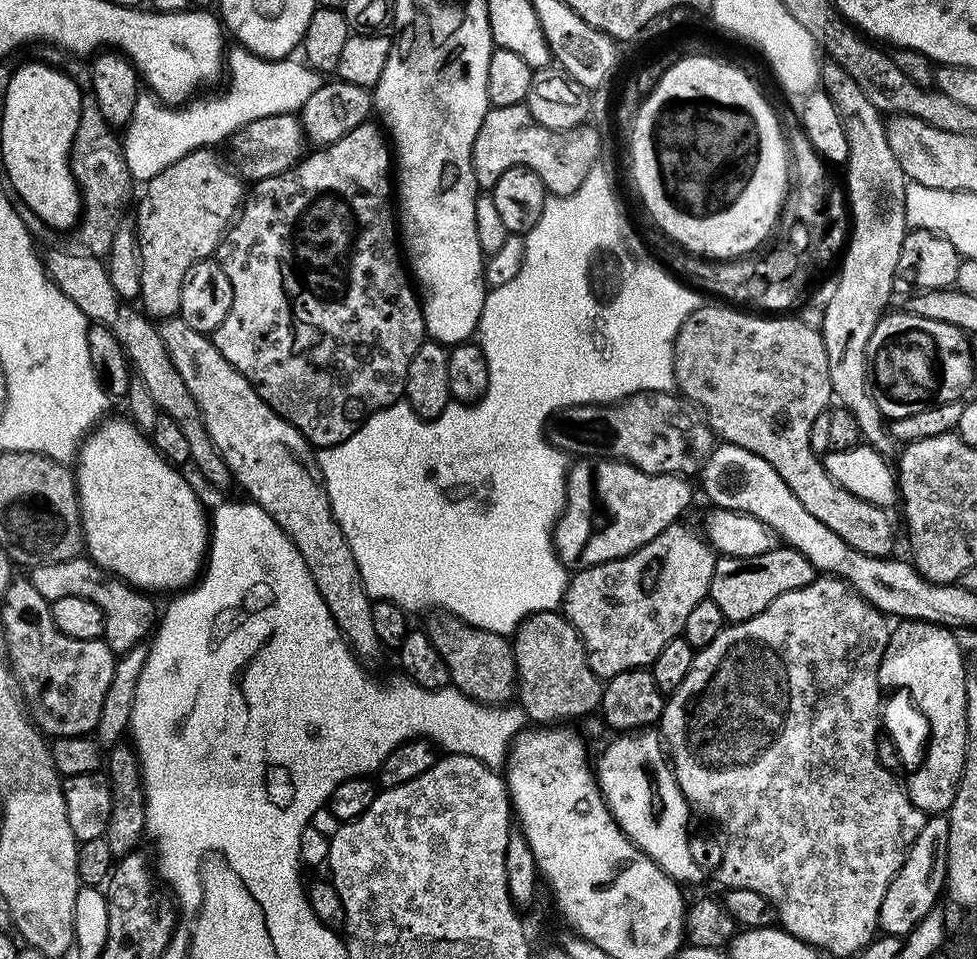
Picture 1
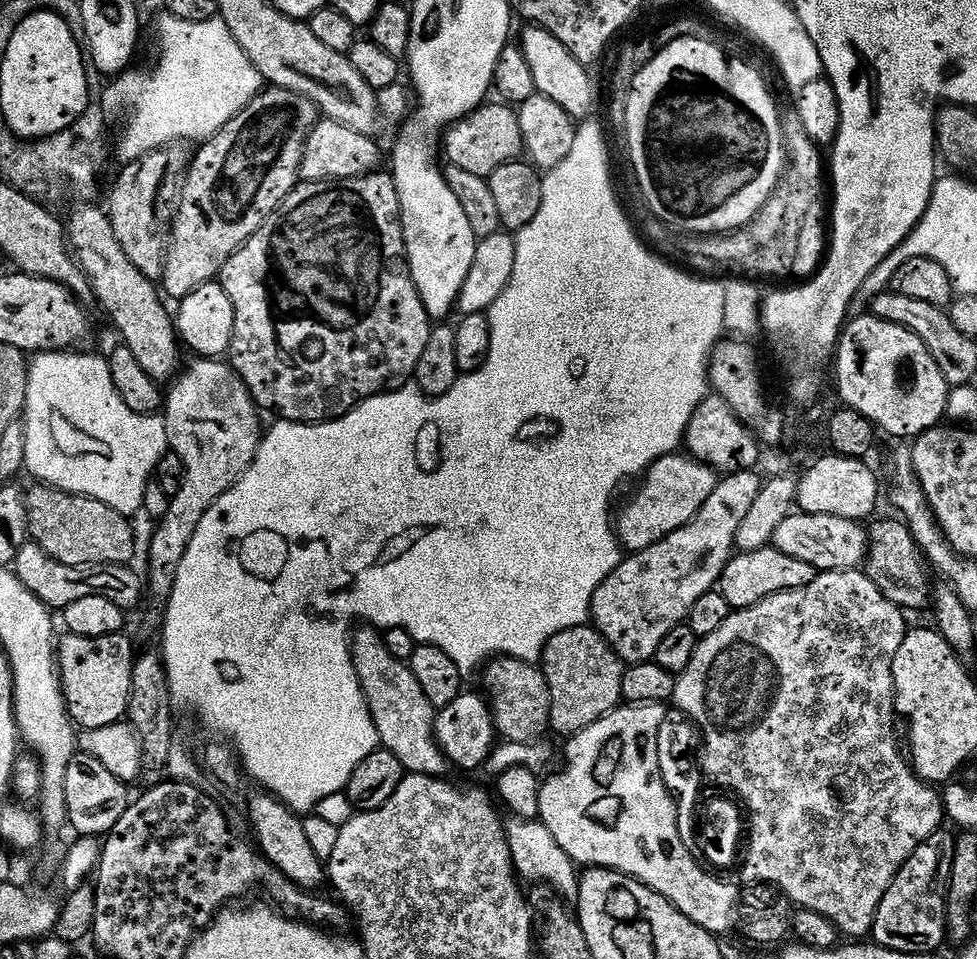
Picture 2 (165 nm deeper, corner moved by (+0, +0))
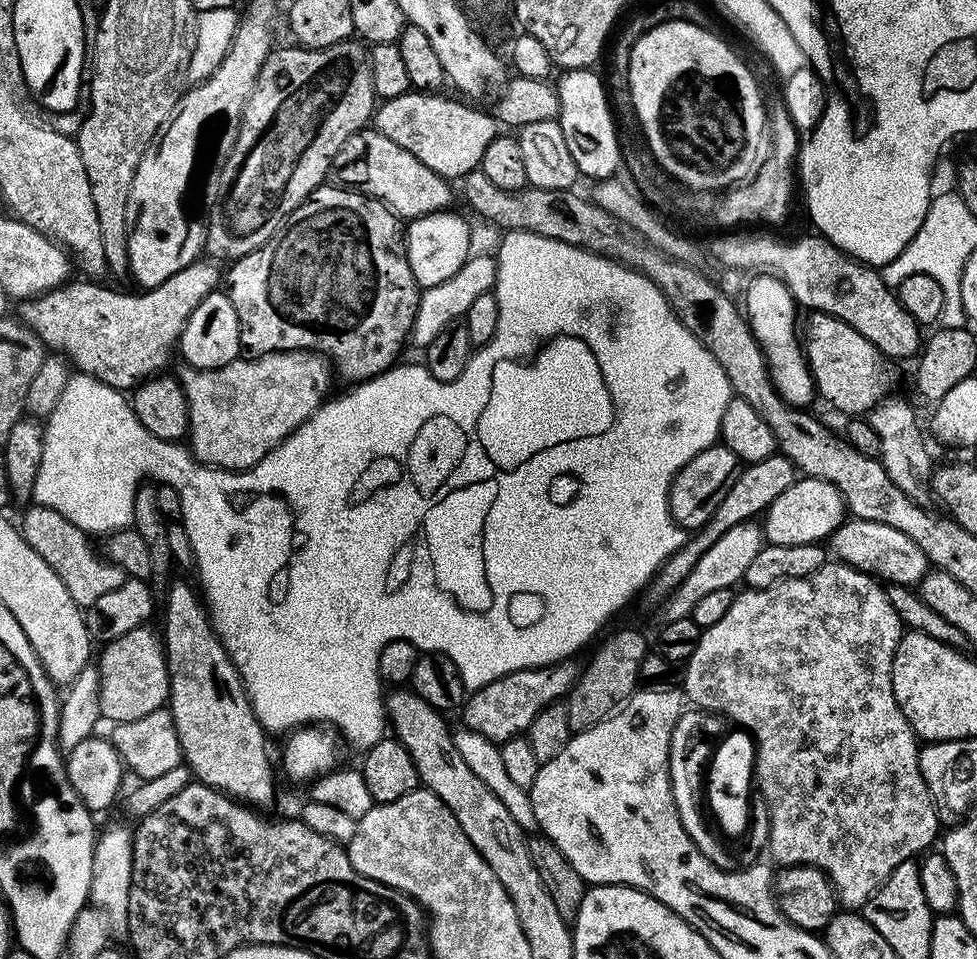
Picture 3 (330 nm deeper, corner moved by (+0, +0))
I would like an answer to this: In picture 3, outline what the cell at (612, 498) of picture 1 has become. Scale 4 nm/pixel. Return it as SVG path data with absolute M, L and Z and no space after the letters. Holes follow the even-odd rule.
M717 442L711 448L702 450L682 470L677 476L672 478L672 489L668 495L668 505L672 511L672 519L685 530L699 530L704 523L718 510L722 498L734 486L738 473L741 471L742 462L722 442Z

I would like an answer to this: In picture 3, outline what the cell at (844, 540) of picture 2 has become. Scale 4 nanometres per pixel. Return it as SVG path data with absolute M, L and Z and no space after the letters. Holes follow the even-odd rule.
M855 518L845 519L844 523L832 533L830 545L836 551L835 559L866 572L869 576L879 577L889 585L903 584L905 586L919 585L920 581L930 571L926 554L918 550L918 542L906 538L902 530L894 530L894 526L886 526L882 522L870 522Z

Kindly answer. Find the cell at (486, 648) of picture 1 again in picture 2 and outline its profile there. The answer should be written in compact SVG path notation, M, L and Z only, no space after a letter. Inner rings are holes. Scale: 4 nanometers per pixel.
M501 654L483 665L483 695L492 710L492 721L501 741L530 744L539 741L543 732L549 731L550 690L546 678L535 663L527 664L516 654Z

